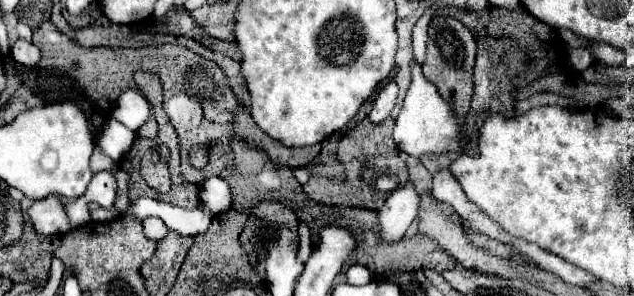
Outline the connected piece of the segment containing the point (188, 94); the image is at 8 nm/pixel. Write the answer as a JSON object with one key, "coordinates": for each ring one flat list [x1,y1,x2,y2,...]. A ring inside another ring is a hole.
{"coordinates":[[50,21,42,23,34,31,34,45,42,51,40,67,66,71,72,79,76,79,76,85,84,91,88,99,92,99,96,105,112,103,112,109,116,99,132,87,136,71,158,71,164,87,164,111,168,113,180,137,182,177,186,181,200,185,208,177,208,171,212,169,212,167,194,169,190,165,190,149,194,149,194,145,210,147,212,153,218,153,218,157,230,159,230,137,234,135,238,97,234,95,228,77,214,61,208,61,182,45,160,45,140,49,110,49,110,47,84,49,74,41,70,41,64,33,60,33]]}

